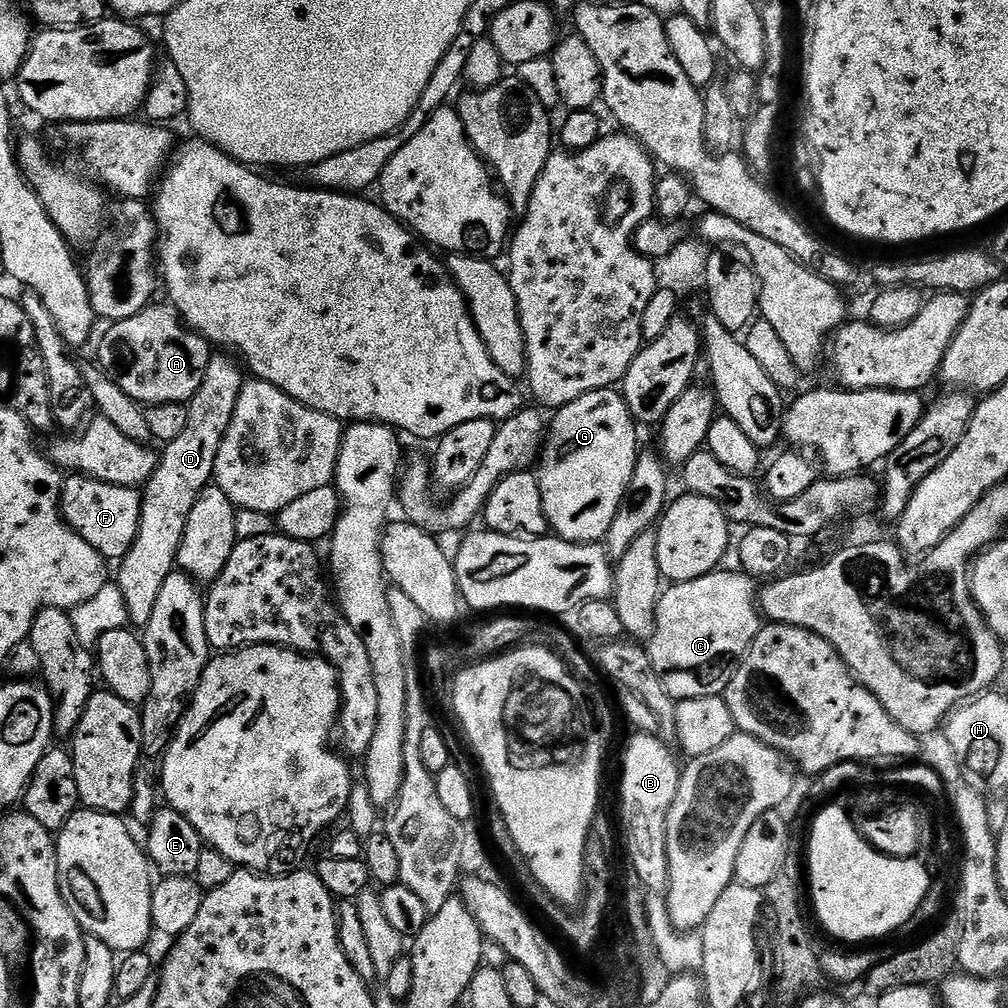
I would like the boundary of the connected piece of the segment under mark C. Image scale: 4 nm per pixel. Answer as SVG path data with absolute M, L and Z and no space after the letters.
M743 571L707 572L702 578L665 587L656 603L656 629L646 647L654 670L662 678L671 696L689 700L699 696L719 696L730 686L740 662L762 627L762 613L758 607L758 584Z

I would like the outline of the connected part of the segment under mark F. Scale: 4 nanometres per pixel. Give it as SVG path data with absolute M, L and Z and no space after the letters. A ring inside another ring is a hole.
M72 474L62 486L60 515L64 517L65 524L86 542L90 542L90 546L94 546L94 550L98 550L105 561L119 562L128 553L130 546L134 546L134 538L140 529L143 501L139 488L114 486L110 482Z

